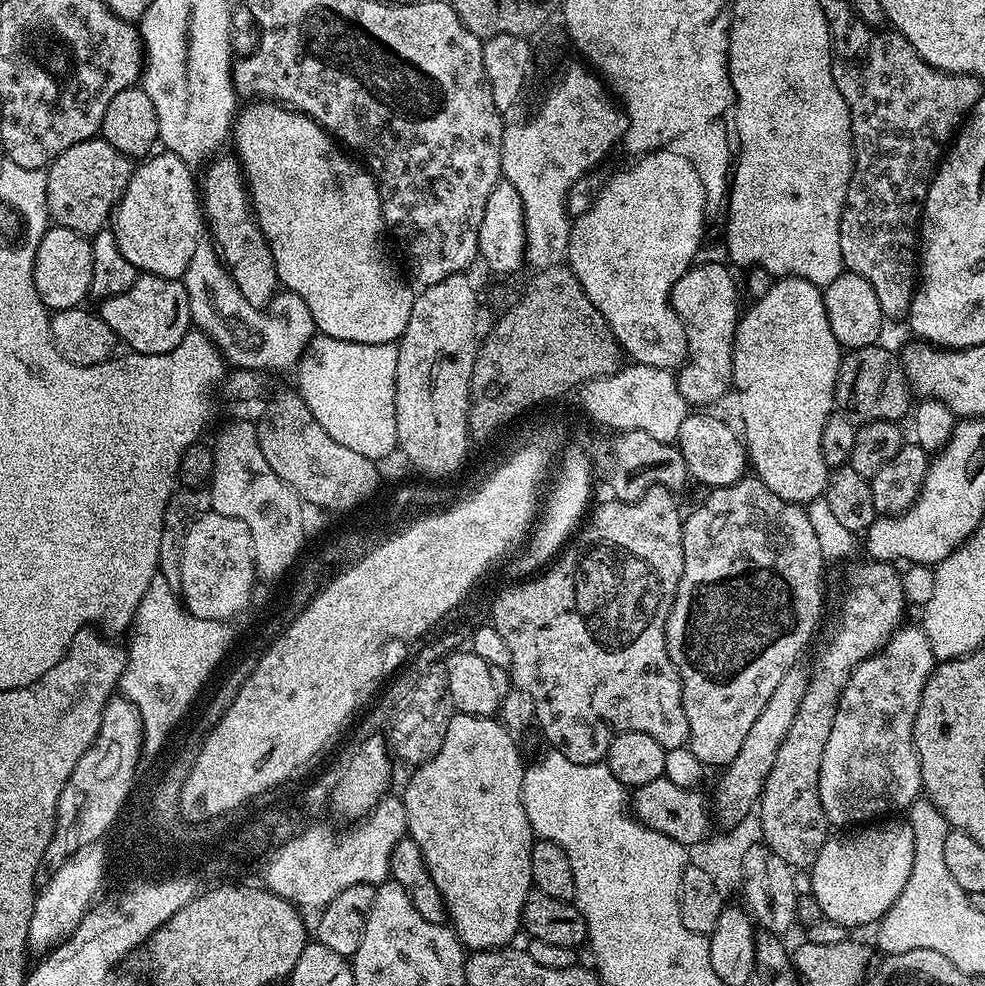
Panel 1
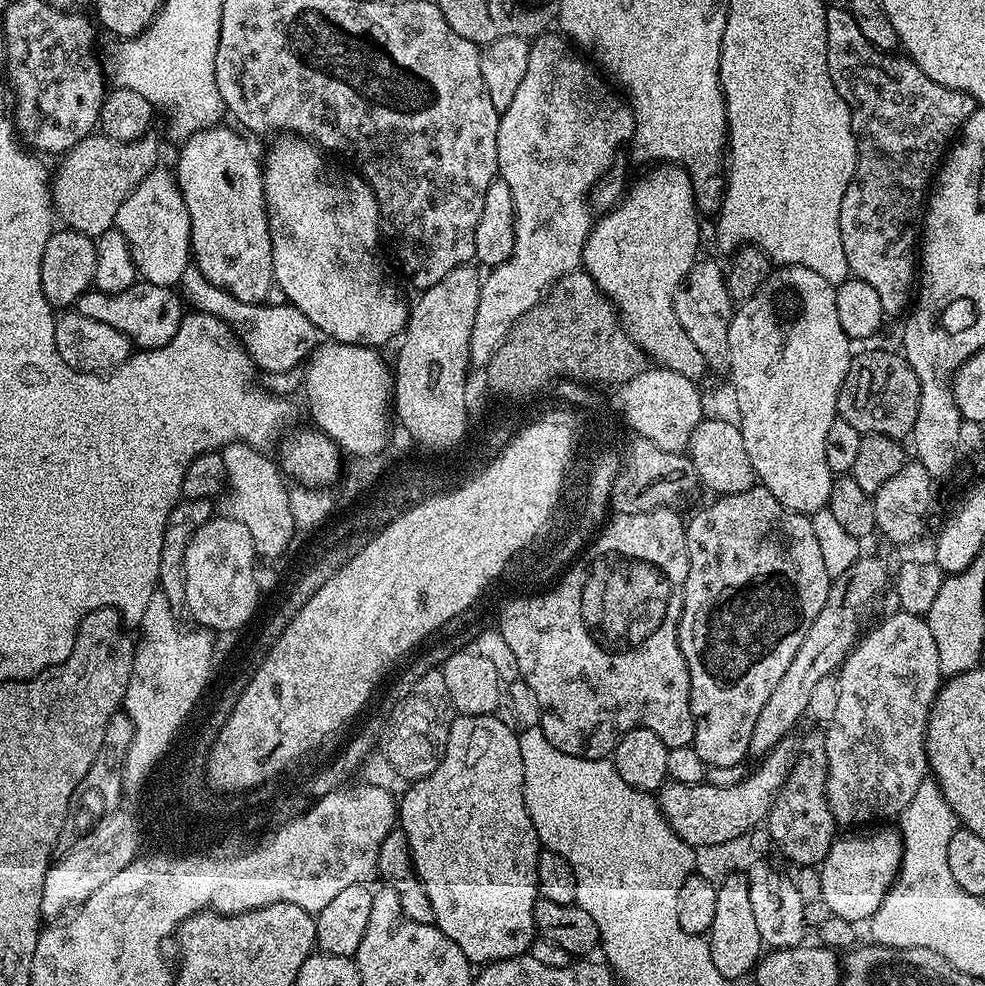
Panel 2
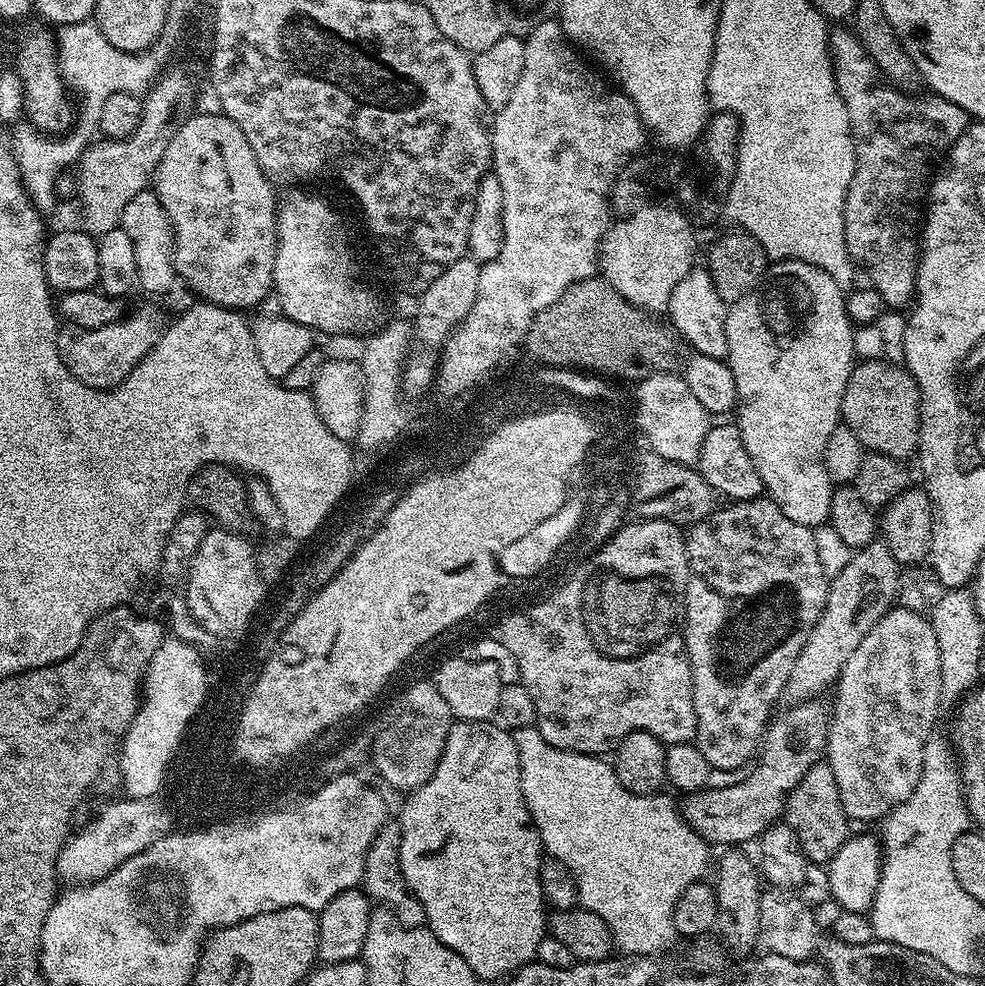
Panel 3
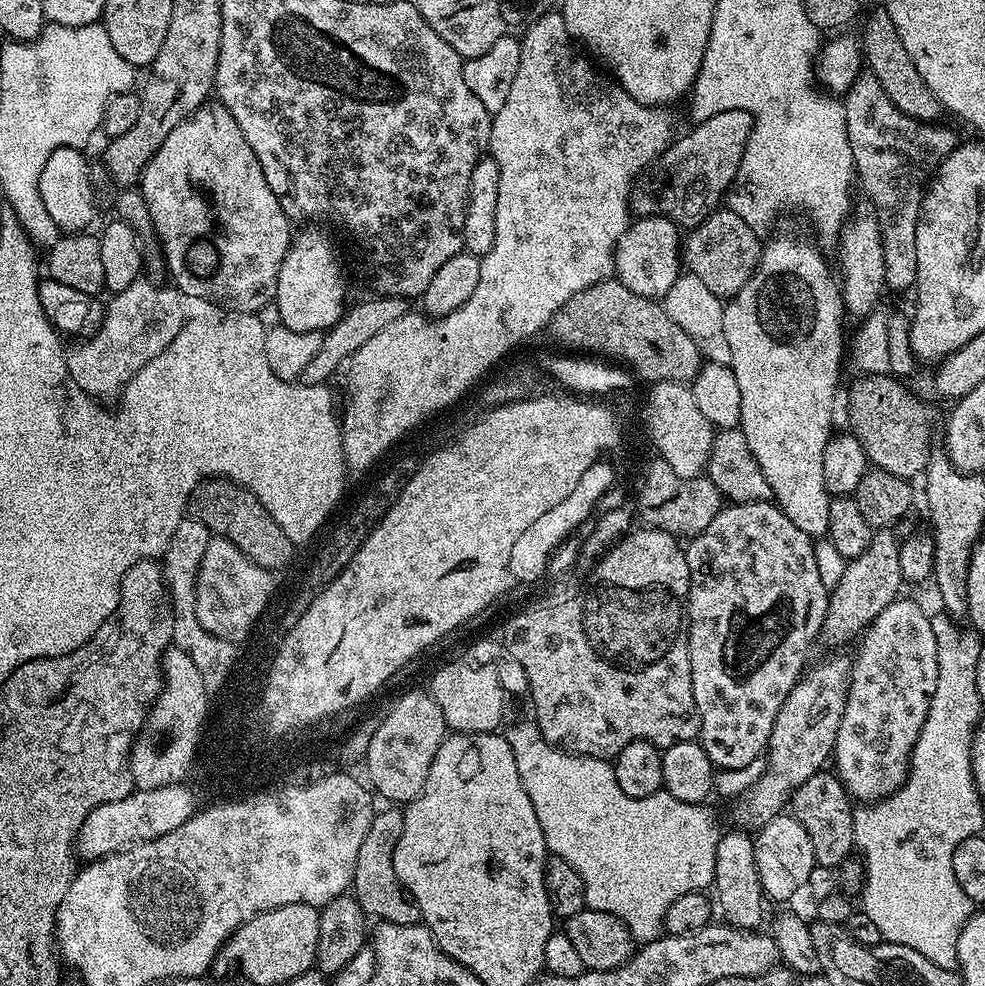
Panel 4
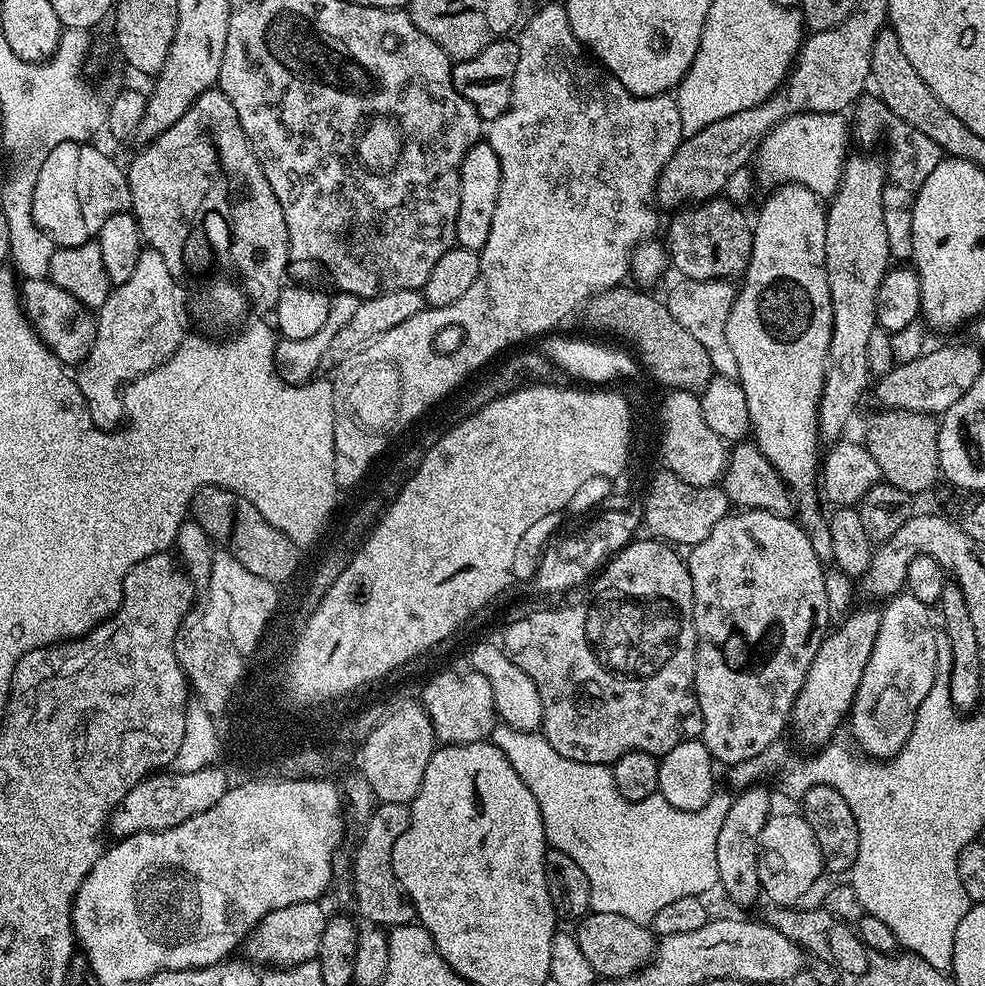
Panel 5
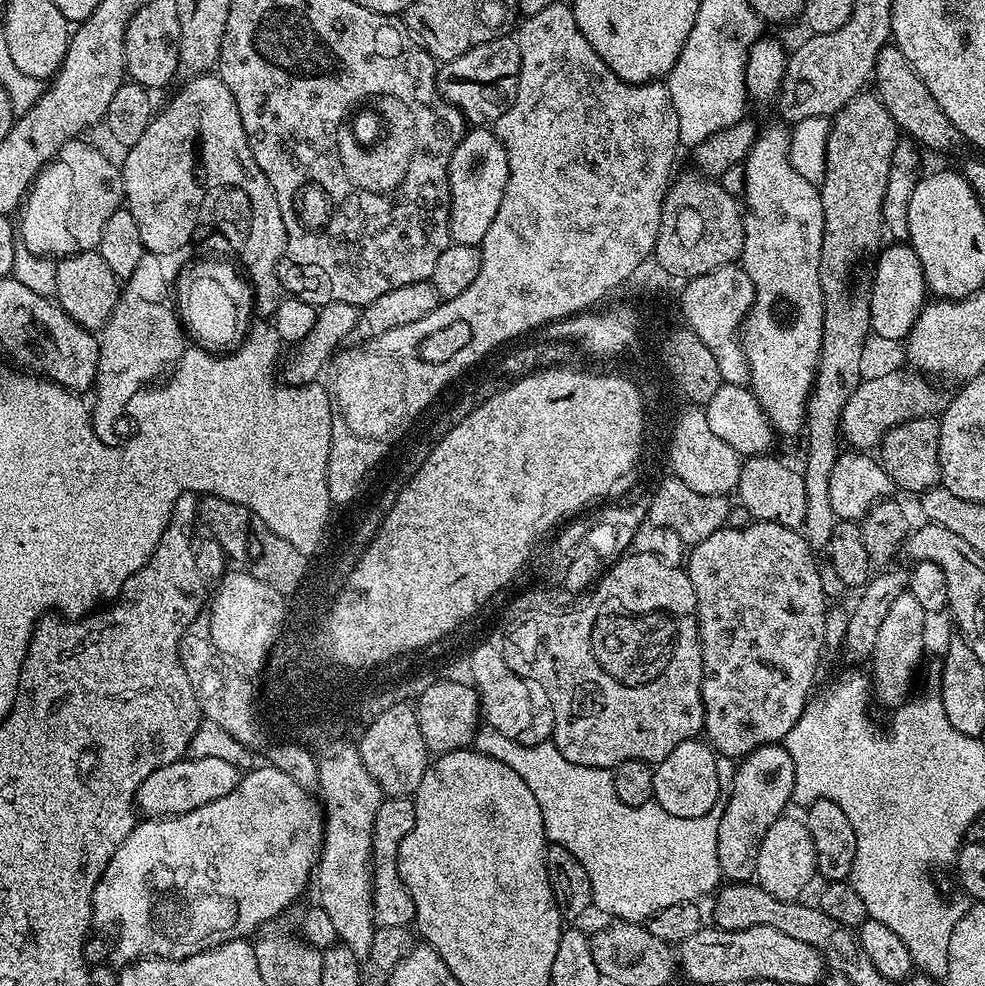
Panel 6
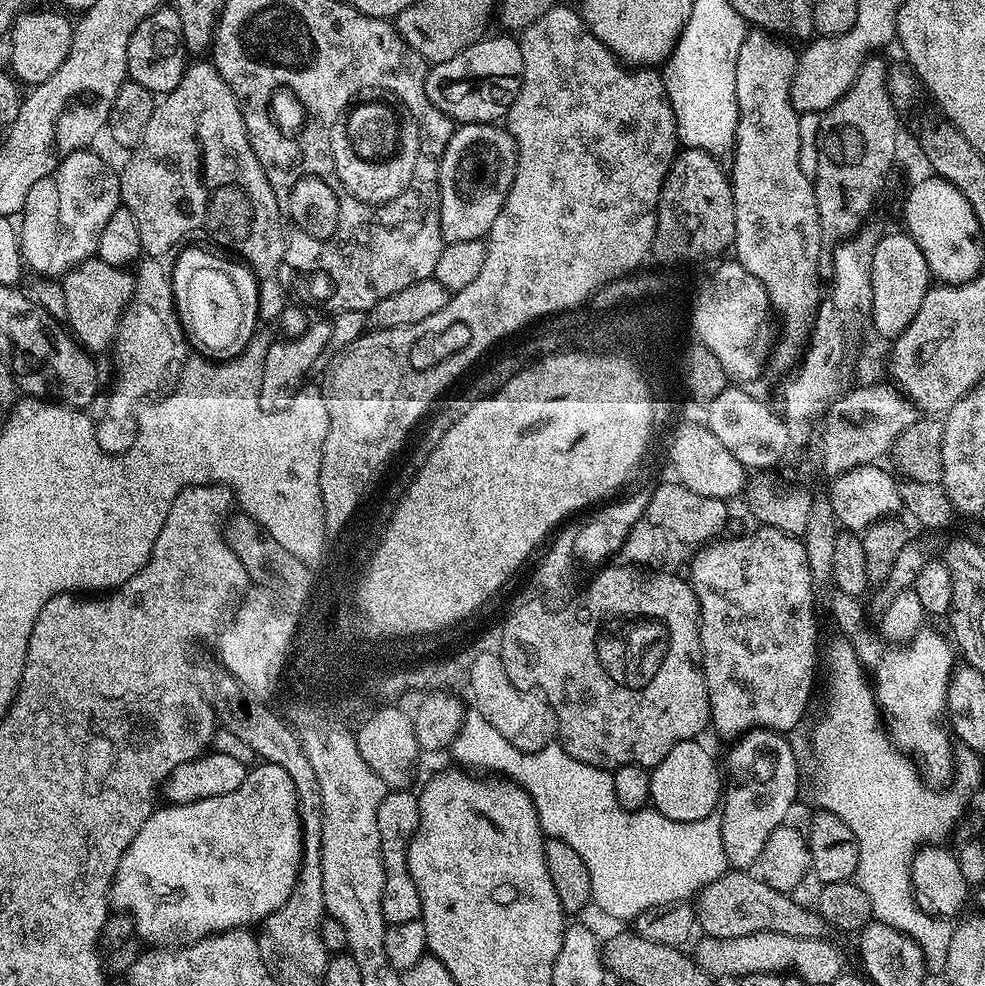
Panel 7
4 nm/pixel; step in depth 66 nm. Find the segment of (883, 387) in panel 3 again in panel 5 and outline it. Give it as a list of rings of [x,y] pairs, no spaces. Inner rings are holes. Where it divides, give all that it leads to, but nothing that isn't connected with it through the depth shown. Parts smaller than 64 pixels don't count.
[[[885,408],[876,410],[868,420],[868,429],[862,435],[864,447],[870,450],[870,458],[878,462],[881,477],[898,490],[909,494],[924,492],[941,479],[938,462],[938,430],[940,425],[935,415],[914,410]]]

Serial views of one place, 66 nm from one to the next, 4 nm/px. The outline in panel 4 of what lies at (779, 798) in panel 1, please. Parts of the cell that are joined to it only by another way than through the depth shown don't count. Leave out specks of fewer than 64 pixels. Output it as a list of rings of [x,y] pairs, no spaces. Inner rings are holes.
[[[821,770],[807,778],[791,796],[790,812],[805,827],[813,843],[816,864],[822,869],[839,869],[853,855],[856,835],[854,834],[853,801],[835,771]]]

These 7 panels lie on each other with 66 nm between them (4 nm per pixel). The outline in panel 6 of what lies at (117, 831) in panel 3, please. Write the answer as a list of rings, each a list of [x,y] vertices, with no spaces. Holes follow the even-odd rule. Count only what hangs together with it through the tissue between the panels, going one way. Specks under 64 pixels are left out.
[[[196,756],[175,760],[173,764],[162,766],[142,782],[136,791],[135,807],[148,818],[163,818],[166,816],[181,816],[190,810],[198,810],[198,806],[206,806],[206,802],[218,802],[218,798],[226,798],[230,790],[240,784],[242,772],[220,757]]]

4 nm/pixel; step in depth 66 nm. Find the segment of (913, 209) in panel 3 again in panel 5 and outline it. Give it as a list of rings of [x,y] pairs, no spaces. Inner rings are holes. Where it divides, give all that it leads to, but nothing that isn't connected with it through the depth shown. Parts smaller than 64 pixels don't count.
[[[865,94],[856,101],[851,109],[851,123],[854,125],[854,136],[864,144],[872,144],[884,136],[888,147],[886,155],[886,179],[882,190],[882,210],[886,222],[886,242],[890,242],[890,254],[896,262],[908,262],[912,258],[912,207],[916,201],[916,192],[930,178],[930,170],[938,166],[942,153],[938,142],[926,138],[922,130],[914,130],[902,118],[898,118],[883,104],[879,96]]]

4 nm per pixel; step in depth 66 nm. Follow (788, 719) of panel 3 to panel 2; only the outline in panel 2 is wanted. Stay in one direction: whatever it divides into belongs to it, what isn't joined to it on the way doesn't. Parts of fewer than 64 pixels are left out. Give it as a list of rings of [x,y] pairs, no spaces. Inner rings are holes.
[[[786,739],[778,743],[763,757],[757,764],[758,768],[746,779],[740,780],[728,786],[720,786],[718,784],[708,784],[709,781],[702,781],[698,784],[683,784],[680,781],[672,780],[665,783],[664,787],[658,793],[658,803],[660,812],[668,819],[668,827],[674,830],[674,834],[678,834],[678,838],[682,838],[682,842],[686,842],[694,850],[702,846],[712,846],[732,839],[741,838],[747,835],[747,831],[767,819],[768,812],[772,808],[773,802],[776,800],[777,794],[780,792],[789,770],[795,764],[796,744],[793,739]]]

